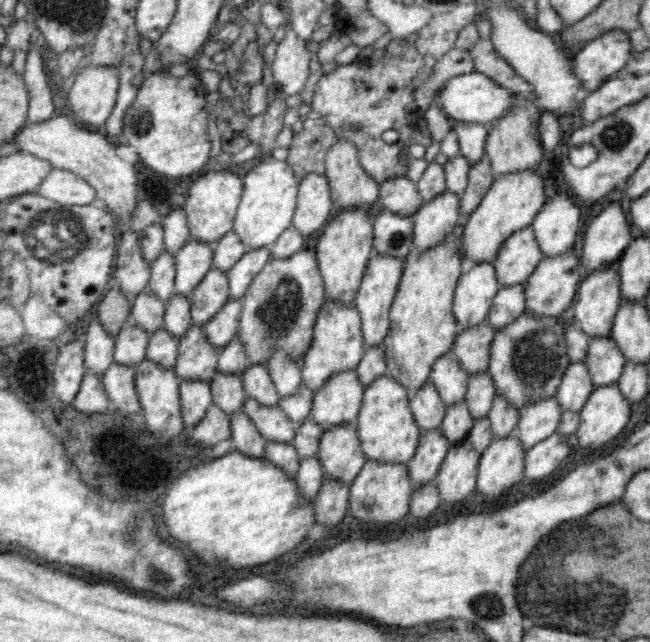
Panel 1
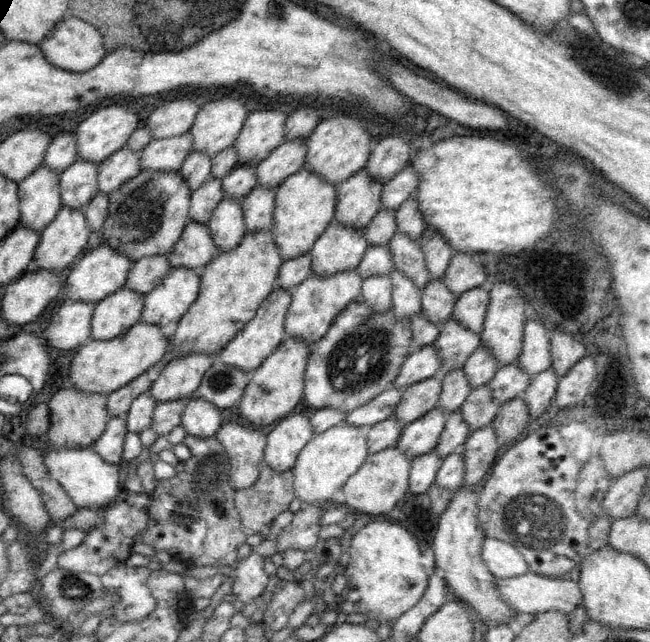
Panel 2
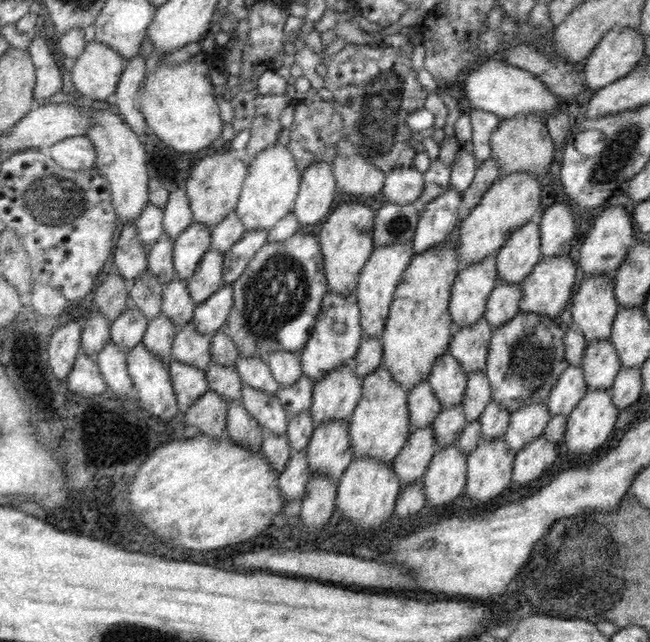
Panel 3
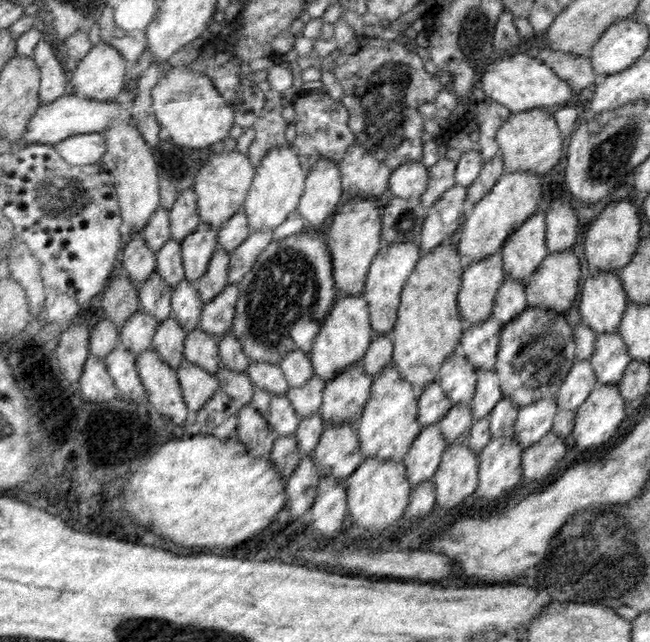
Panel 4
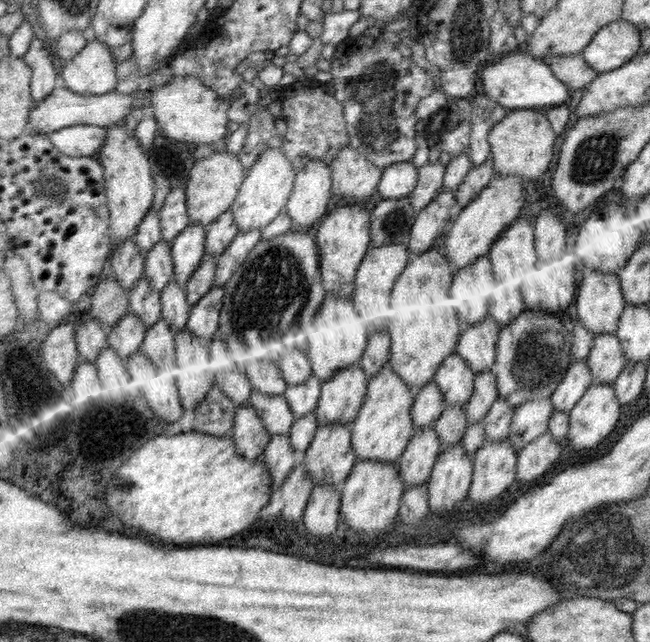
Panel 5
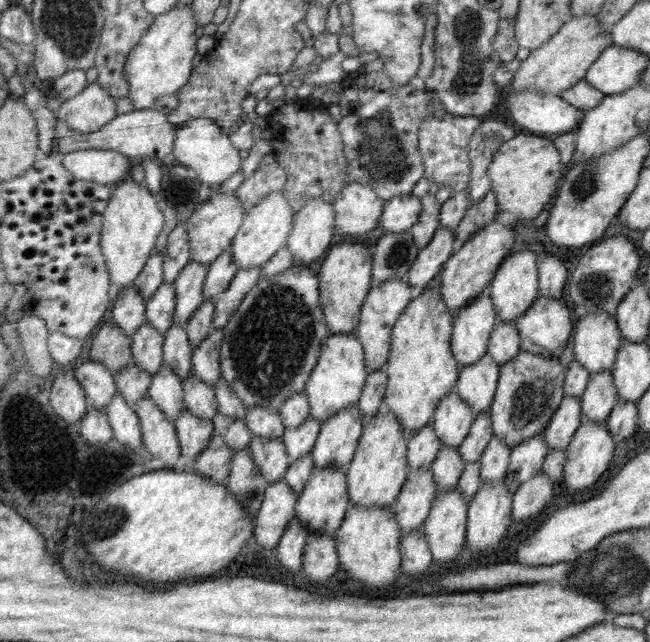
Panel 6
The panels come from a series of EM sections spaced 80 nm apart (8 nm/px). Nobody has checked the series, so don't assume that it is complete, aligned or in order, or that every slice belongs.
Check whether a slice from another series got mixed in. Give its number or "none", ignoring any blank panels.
none

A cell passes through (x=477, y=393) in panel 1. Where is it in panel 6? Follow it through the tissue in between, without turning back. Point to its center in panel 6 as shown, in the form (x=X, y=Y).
(x=480, y=434)

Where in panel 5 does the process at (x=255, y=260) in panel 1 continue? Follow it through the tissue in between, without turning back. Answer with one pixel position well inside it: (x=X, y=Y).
(x=239, y=249)

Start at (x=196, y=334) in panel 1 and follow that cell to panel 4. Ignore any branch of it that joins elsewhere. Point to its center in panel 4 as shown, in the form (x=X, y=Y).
(x=200, y=350)

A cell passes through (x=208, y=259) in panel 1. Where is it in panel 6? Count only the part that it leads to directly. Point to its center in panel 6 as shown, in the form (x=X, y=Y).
(x=189, y=282)

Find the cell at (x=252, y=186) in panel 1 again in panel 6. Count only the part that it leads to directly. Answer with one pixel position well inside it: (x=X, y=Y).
(x=265, y=229)

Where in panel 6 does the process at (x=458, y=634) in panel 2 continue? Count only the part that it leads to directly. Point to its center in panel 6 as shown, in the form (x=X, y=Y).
(x=93, y=107)

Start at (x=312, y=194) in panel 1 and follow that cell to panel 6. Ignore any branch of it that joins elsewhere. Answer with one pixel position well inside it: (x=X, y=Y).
(x=310, y=236)

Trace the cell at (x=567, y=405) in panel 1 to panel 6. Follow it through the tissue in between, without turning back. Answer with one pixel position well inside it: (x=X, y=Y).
(x=561, y=429)

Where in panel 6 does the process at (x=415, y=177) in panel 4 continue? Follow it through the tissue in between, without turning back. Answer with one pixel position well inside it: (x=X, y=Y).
(x=400, y=212)

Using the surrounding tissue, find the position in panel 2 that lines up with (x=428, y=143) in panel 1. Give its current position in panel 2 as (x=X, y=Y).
(x=153, y=460)

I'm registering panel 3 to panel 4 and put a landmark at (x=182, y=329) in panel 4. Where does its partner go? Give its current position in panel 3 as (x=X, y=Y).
(x=172, y=336)

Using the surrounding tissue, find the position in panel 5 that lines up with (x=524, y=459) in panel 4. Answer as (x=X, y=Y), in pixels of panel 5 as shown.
(x=521, y=452)

